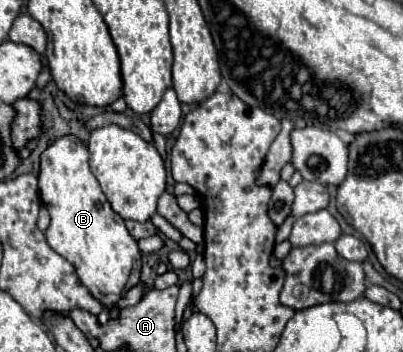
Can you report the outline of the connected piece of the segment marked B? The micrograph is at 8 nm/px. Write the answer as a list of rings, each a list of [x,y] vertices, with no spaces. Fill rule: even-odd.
[[[76,135],[56,137],[42,151],[38,189],[42,205],[52,219],[46,229],[48,245],[74,265],[82,285],[86,285],[100,303],[106,307],[114,305],[140,281],[142,255],[136,239],[128,233],[124,219],[112,211],[100,183],[92,177],[88,149]]]

